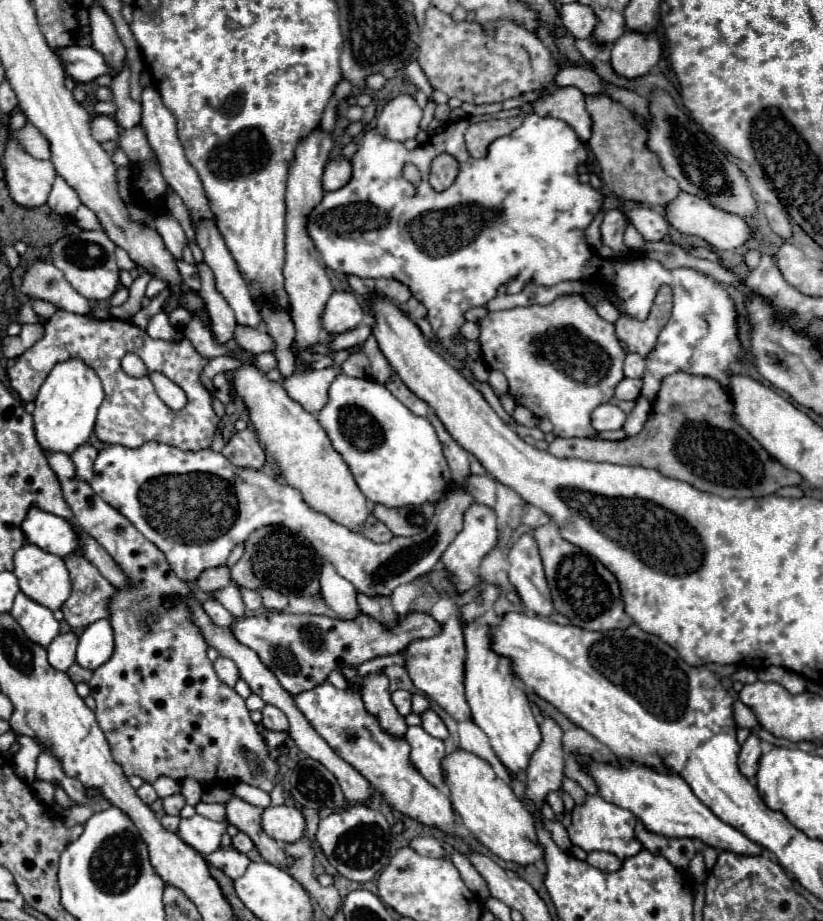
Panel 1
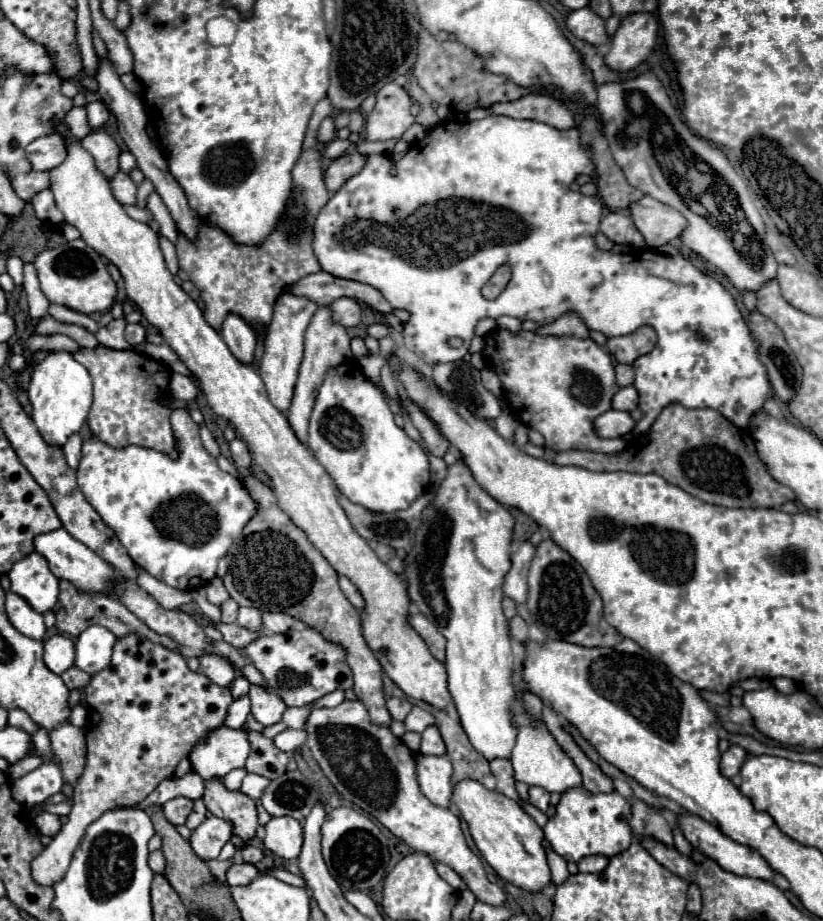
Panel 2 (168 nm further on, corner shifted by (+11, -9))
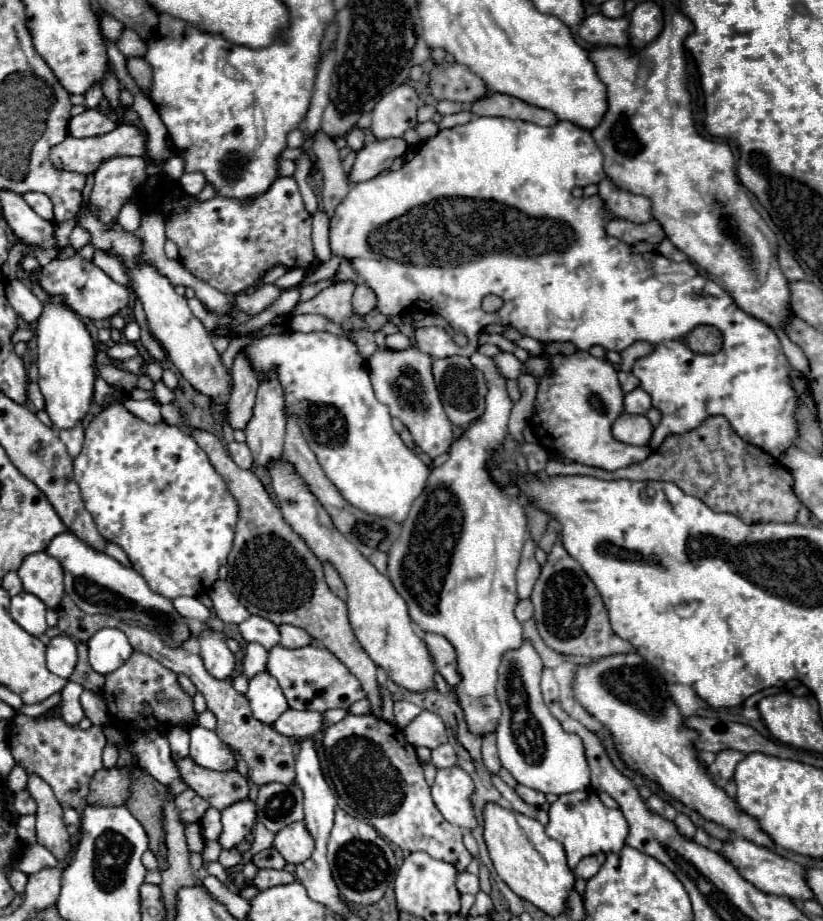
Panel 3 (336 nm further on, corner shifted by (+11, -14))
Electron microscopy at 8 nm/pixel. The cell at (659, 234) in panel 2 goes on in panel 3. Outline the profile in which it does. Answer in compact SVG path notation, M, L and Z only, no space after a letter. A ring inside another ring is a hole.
M603 178L599 182L599 196L605 200L607 208L617 218L623 218L623 220L629 220L635 224L653 220L651 200L647 200L645 196L637 196L637 194L631 194L627 190L617 188L609 178Z

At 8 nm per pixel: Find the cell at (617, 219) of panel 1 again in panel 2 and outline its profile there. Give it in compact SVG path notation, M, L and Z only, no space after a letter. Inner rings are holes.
M609 213L601 219L601 233L617 245L635 245L645 247L645 239L631 223L631 217L625 213Z

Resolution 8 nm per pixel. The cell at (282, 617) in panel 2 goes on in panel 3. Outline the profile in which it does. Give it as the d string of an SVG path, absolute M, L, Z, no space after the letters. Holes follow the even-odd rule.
M283 624L283 626L279 626L279 630L281 630L281 646L283 648L303 648L303 646L315 642L303 628Z

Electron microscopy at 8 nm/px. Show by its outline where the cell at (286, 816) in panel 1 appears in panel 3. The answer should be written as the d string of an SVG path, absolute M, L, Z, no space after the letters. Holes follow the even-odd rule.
M295 822L295 824L289 824L287 828L283 828L281 832L275 834L275 844L273 846L279 850L279 854L287 862L297 866L303 860L311 858L311 852L315 850L315 840L307 832L303 822Z

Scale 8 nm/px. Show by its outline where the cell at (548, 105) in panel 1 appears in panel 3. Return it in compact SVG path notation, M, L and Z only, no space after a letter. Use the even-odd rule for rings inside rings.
M491 94L483 100L477 100L471 106L471 112L475 116L503 116L511 120L525 120L539 126L553 126L557 122L555 114L537 106L529 106L521 102L519 98L507 96L507 94Z

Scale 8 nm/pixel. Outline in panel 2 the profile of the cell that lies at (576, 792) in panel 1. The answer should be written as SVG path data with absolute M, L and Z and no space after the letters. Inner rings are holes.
M521 667L515 671L513 677L513 685L517 689L517 707L515 707L515 723L519 725L519 735L517 735L517 743L513 747L513 755L511 755L511 763L515 769L515 779L523 781L527 785L539 785L549 793L559 793L563 795L563 791L569 791L571 787L579 787L581 785L581 775L577 771L577 767L573 765L573 761L561 751L561 747L555 743L555 739L551 737L551 733L547 731L547 727L543 725L543 721L539 721L537 727L531 725L529 715L523 711L521 707L521 699L519 699L519 691L525 689L525 683L521 679Z

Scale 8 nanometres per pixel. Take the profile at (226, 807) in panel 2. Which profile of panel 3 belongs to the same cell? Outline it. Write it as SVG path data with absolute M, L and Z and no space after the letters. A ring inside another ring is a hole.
M191 756L177 758L175 766L183 782L217 810L225 810L227 806L247 798L249 794L249 782L237 770L225 770L225 772L209 770L195 764Z

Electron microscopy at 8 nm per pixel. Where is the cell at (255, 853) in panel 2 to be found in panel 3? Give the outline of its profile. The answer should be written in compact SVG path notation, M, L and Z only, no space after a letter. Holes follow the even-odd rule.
M269 848L269 850L263 850L263 852L255 854L253 864L257 868L277 868L277 870L281 870L281 868L285 868L287 862L283 860L283 856L275 848Z

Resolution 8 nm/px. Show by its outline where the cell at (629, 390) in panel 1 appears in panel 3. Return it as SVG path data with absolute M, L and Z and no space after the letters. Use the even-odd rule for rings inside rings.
M635 388L625 394L625 412L629 414L647 414L651 410L651 396L643 388Z

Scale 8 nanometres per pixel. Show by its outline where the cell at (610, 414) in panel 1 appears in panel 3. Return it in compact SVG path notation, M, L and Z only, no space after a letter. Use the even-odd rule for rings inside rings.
M621 414L613 424L613 436L619 442L633 446L647 446L653 434L653 426L645 416L637 414Z

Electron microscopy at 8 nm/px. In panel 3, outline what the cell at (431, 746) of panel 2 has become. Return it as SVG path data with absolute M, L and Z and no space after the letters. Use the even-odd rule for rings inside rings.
M443 744L433 750L433 764L435 768L451 768L457 764L457 756L451 744Z

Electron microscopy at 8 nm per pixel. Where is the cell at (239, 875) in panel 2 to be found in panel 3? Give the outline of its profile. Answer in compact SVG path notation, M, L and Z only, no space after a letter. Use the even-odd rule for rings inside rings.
M265 868L265 870L259 870L257 876L255 876L255 886L259 890L265 890L265 888L271 888L271 886L279 886L279 884L291 884L295 882L295 876L289 874L287 870L273 870L273 868Z

